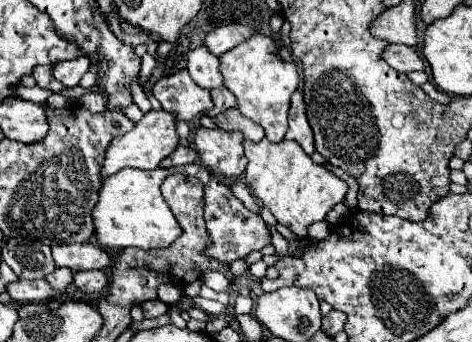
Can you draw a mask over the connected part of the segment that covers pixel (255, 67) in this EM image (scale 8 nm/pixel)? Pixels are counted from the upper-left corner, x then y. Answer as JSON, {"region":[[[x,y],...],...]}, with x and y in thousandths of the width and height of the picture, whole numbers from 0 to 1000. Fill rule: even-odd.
{"region":[[[540,96],[511,132],[494,137],[485,155],[468,161],[468,213],[477,225],[477,254],[502,284],[502,319],[532,354],[549,360],[561,377],[561,401],[570,412],[600,412],[608,383],[612,289],[633,249],[629,190],[595,173],[591,143],[574,108]]]}

